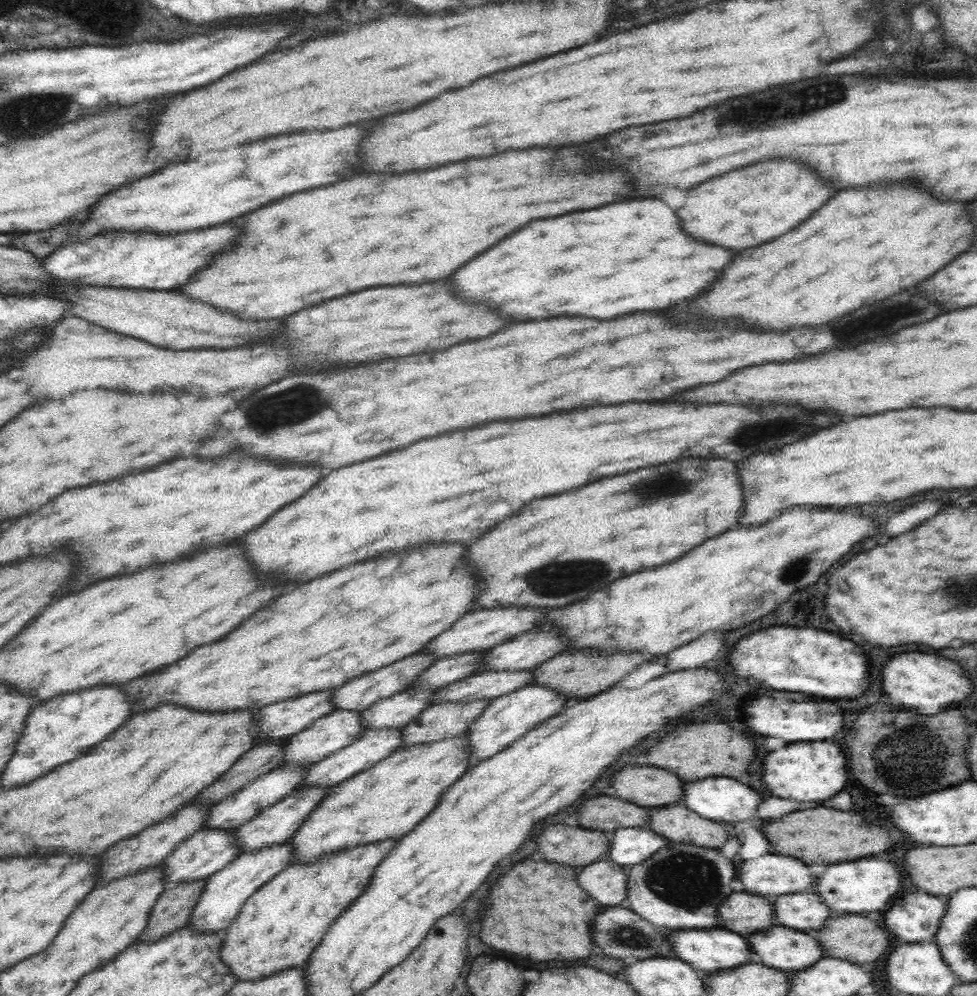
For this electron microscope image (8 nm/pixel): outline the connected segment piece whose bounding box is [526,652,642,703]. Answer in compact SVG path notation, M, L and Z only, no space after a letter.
M564 652L554 655L551 659L542 662L535 669L531 670L531 679L527 682L527 686L539 686L542 688L553 689L553 692L564 693L568 702L576 702L576 700L586 700L588 694L598 694L603 692L608 684L616 682L618 678L626 676L632 668L642 664L642 656L640 654L616 654L616 656L608 656L608 658L600 658L592 652Z

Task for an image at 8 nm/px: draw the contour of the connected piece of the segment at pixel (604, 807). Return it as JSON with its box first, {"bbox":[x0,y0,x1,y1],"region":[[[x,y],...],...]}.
{"bbox":[576,798,649,832],"region":[[[590,798],[576,810],[578,824],[604,832],[618,828],[647,828],[649,810],[617,798]]]}

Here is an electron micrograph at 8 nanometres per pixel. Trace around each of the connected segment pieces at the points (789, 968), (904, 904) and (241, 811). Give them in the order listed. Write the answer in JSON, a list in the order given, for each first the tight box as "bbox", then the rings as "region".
[{"bbox":[745,924,823,974],"region":[[[772,924],[749,936],[745,938],[754,954],[753,960],[787,974],[811,967],[823,956],[820,945],[810,936],[782,925]]]},{"bbox":[882,892,944,943],"region":[[[924,892],[904,894],[882,915],[882,924],[894,939],[902,943],[917,943],[921,938],[930,938],[936,932],[944,902]]]},{"bbox":[202,767,308,830],"region":[[[292,767],[290,769],[276,769],[269,774],[261,775],[252,781],[244,789],[238,790],[235,794],[222,799],[218,804],[211,805],[209,814],[206,815],[202,829],[204,830],[236,830],[245,822],[258,816],[266,807],[272,806],[290,795],[297,784],[306,776],[308,769]]]}]

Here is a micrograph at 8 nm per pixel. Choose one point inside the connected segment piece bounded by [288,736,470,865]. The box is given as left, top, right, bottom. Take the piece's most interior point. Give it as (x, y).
(384, 802)

